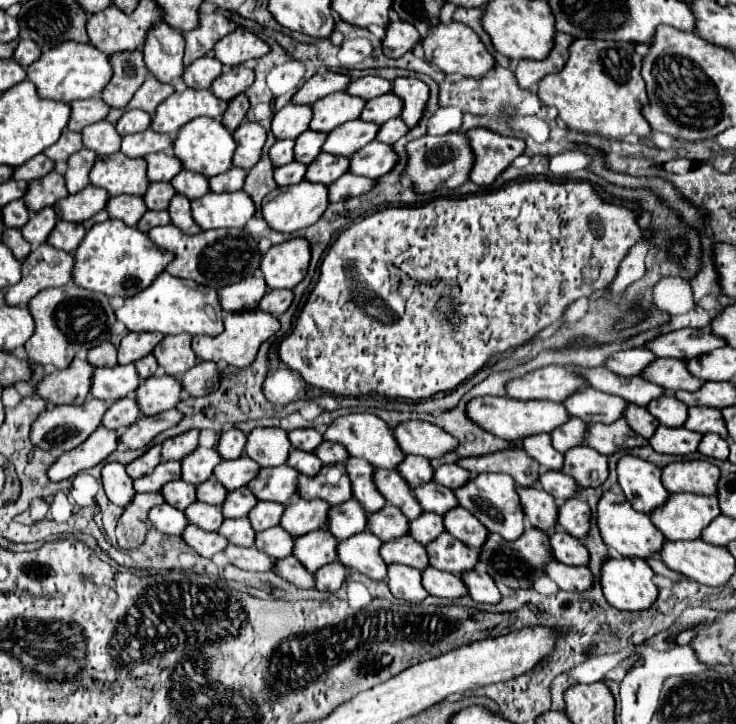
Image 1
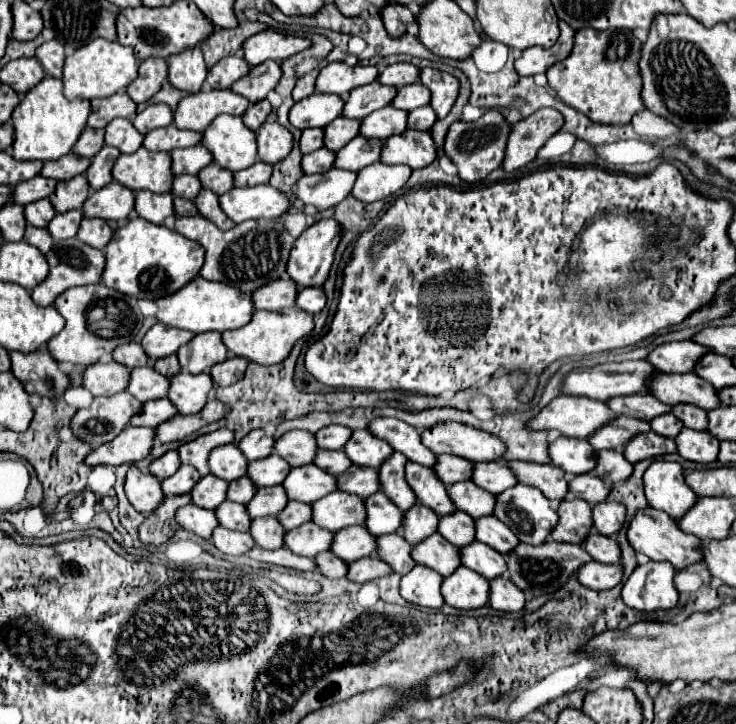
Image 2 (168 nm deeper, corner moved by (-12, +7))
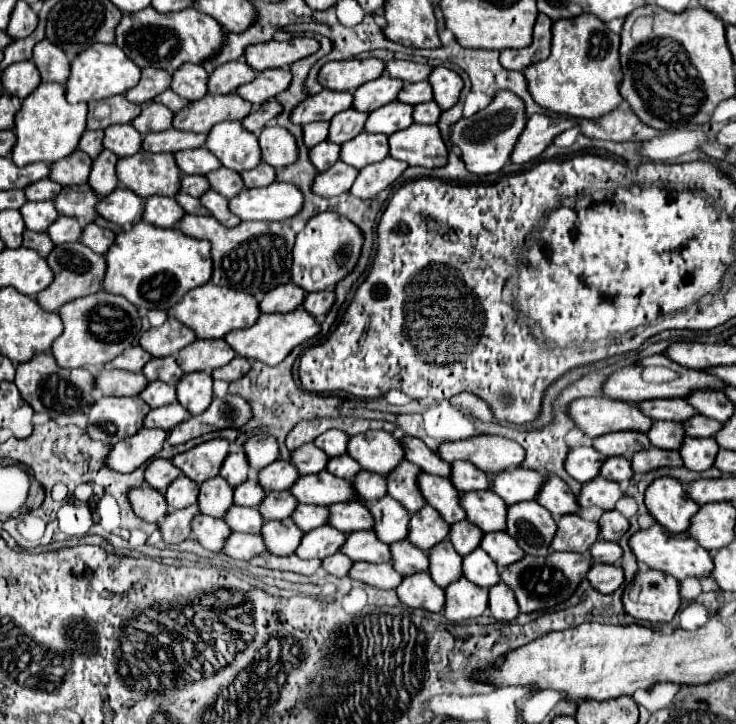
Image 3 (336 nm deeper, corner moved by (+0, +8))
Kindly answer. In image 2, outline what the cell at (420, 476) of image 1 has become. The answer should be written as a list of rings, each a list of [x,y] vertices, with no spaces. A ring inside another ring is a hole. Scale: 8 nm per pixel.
[[[440,455],[434,471],[442,479],[444,485],[450,485],[450,483],[460,483],[460,481],[470,481],[472,467],[474,467],[472,461],[462,459],[458,455]]]

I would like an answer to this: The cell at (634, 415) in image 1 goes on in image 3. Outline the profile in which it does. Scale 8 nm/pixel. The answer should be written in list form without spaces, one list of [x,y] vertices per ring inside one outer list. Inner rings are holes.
[[[654,420],[648,430],[648,438],[650,438],[652,446],[660,446],[664,450],[678,450],[680,442],[684,438],[684,428],[680,422]]]

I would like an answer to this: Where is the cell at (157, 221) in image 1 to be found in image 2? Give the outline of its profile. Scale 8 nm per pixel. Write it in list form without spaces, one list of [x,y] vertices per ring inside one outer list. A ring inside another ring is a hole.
[[[174,197],[174,209],[176,209],[178,217],[182,217],[182,215],[198,215],[198,209],[196,209],[194,201],[188,201],[184,197]]]

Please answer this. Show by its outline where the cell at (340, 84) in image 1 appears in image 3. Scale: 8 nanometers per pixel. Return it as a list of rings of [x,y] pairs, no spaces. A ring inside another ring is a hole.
[[[378,58],[368,60],[334,60],[326,62],[318,72],[318,82],[322,88],[338,90],[338,92],[352,92],[356,86],[370,82],[384,74],[384,62]]]

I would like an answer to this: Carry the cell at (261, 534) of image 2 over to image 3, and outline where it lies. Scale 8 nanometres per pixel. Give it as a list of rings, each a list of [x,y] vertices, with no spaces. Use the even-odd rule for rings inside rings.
[[[270,520],[270,522],[264,522],[264,526],[262,526],[262,538],[264,538],[266,550],[276,556],[294,554],[302,536],[304,536],[304,532],[298,530],[298,526],[294,526],[294,522],[290,522],[290,520],[288,520],[288,524],[284,524],[280,520]]]

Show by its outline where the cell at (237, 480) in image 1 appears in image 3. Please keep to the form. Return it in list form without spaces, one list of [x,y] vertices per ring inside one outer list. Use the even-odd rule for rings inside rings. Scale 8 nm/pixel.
[[[276,460],[258,472],[258,482],[266,492],[288,490],[288,486],[292,486],[298,476],[298,470],[288,460]]]

